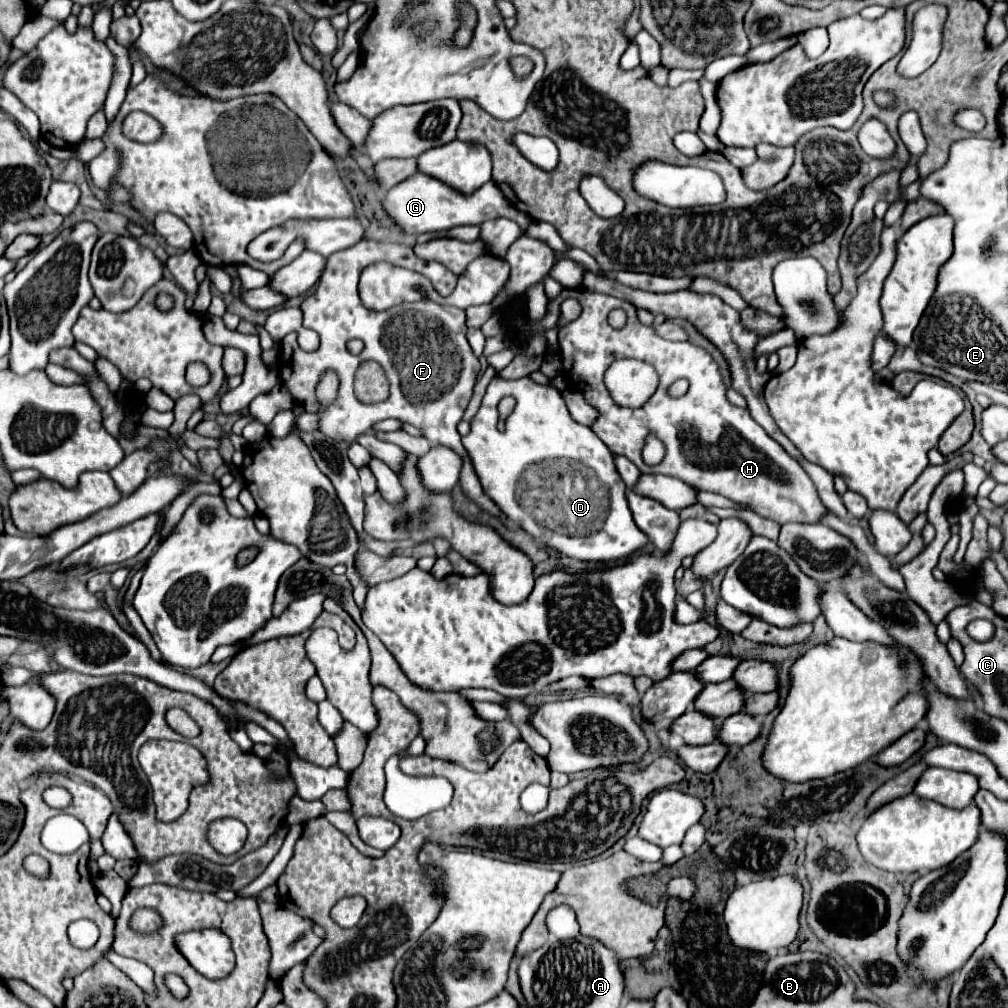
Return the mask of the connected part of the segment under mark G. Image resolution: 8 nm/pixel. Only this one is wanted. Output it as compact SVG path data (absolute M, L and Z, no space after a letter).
M424 173L412 175L404 181L400 181L396 187L392 187L386 197L382 199L382 207L388 213L388 217L408 235L422 235L432 231L448 231L452 227L460 225L480 225L488 219L496 217L508 217L518 223L524 223L524 217L510 217L510 203L502 195L502 191L494 185L494 181L488 181L472 195L462 195L454 191L452 187L440 183L434 177L428 177Z

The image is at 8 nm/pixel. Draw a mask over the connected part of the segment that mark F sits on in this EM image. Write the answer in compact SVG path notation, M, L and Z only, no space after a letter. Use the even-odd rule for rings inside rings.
M362 241L354 247L342 249L328 257L326 269L320 277L318 289L308 295L300 309L304 313L304 327L314 329L320 335L320 347L324 351L324 357L316 357L316 351L308 353L302 351L296 343L296 333L286 335L280 341L282 353L278 355L278 375L282 385L288 389L292 399L306 407L308 413L318 411L318 401L314 395L318 377L326 369L334 369L340 377L340 389L336 401L330 405L328 411L324 411L320 425L322 433L336 439L338 443L354 443L358 435L364 435L370 431L374 421L382 419L398 419L404 423L410 423L422 431L422 437L426 437L432 447L444 445L460 455L462 459L462 471L458 485L462 493L474 501L482 511L494 515L504 525L508 525L506 515L500 507L496 507L490 497L482 491L482 485L474 473L474 467L470 463L470 455L466 453L460 435L456 431L456 425L460 423L466 405L472 397L472 387L476 383L476 377L480 373L480 361L474 357L468 341L466 341L466 323L464 323L464 311L456 307L442 307L430 301L420 303L404 303L400 307L392 307L386 313L374 313L368 311L360 297L358 297L358 275L366 265L372 261L390 261L394 265L412 265L414 271L434 271L434 273L450 273L444 265L434 267L434 261L424 261L414 255L414 251L406 245L398 243L376 243L376 241ZM354 337L360 337L364 341L364 349L360 355L352 355L346 347L346 343ZM364 361L378 361L380 367L386 373L386 379L390 381L390 397L380 403L362 403L354 389L354 375L358 371L358 365Z

